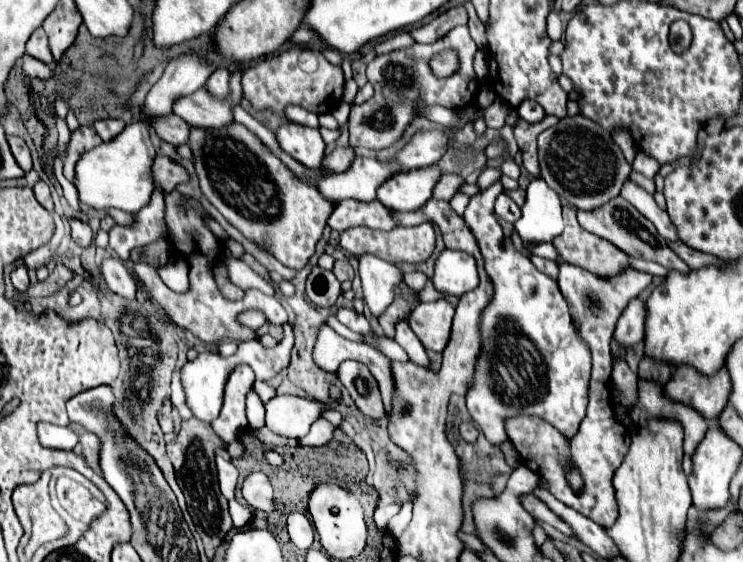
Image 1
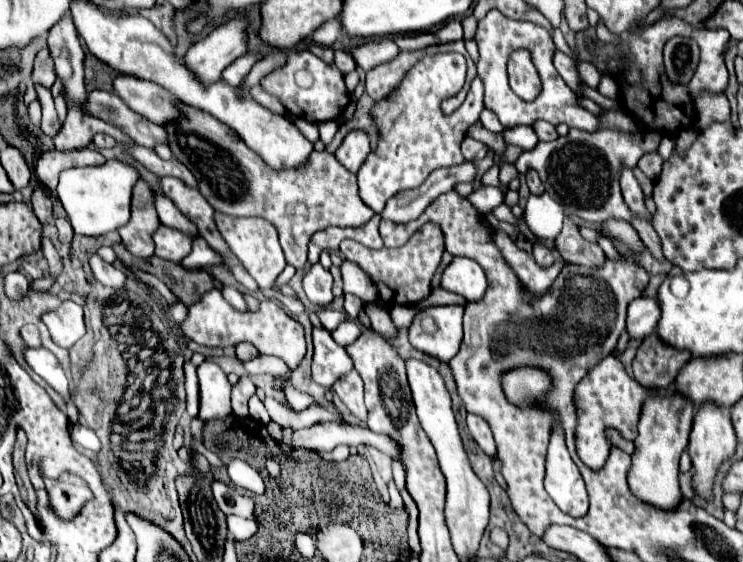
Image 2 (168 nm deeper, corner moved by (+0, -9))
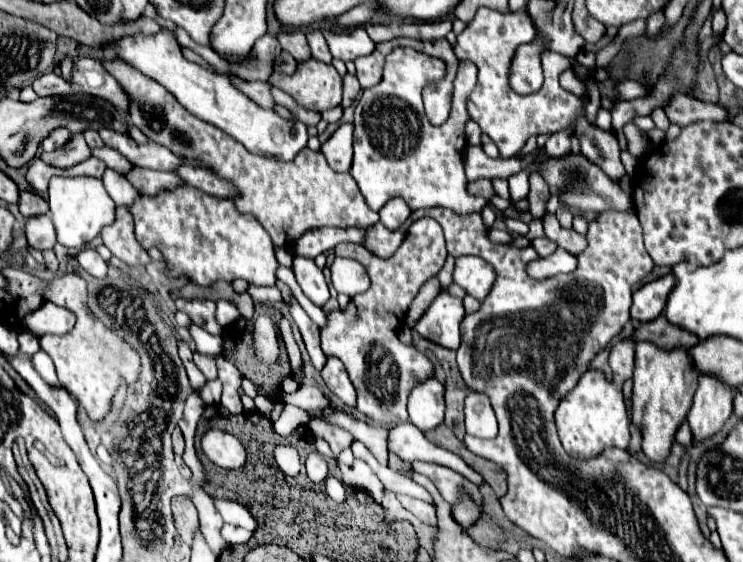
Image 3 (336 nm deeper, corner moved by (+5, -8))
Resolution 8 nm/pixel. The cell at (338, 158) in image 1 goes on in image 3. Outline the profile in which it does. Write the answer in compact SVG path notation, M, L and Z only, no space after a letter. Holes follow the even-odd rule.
M119 59L103 61L103 65L109 67L111 75L123 83L125 91L129 91L131 123L153 143L167 147L173 155L193 161L197 167L231 183L237 191L237 195L231 197L237 211L253 213L261 225L265 225L275 247L291 247L307 229L313 227L369 227L379 221L379 215L367 207L351 173L333 171L321 151L305 147L289 163L253 155L215 125L187 113L157 81L145 77Z

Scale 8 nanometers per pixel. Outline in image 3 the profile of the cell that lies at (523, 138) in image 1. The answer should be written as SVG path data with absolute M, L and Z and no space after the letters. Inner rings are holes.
M529 181L531 189L527 195L529 201L529 211L533 217L543 217L545 215L545 203L549 199L549 189L543 181Z

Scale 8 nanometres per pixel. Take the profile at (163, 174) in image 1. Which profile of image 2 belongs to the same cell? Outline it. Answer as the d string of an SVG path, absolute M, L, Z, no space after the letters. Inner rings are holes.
M138 182L132 192L132 216L130 222L122 228L118 228L120 240L124 248L142 260L150 260L154 254L154 242L152 234L158 228L160 220L154 210L154 196L146 182Z

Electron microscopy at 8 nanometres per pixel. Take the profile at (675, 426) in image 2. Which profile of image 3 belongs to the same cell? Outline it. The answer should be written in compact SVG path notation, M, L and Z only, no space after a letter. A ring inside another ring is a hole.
M637 343L635 349L635 373L633 373L633 393L631 393L631 423L639 427L643 437L643 453L649 461L663 463L675 443L675 433L687 419L693 405L693 395L697 391L697 377L687 351L661 351L653 343Z

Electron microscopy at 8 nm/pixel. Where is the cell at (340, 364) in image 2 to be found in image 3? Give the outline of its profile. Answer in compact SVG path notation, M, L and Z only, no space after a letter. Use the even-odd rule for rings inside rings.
M291 299L289 311L291 311L291 317L297 323L301 335L303 335L303 341L305 341L305 347L309 351L313 367L317 371L321 371L321 367L325 367L325 361L327 361L327 355L321 349L321 329L309 319L309 315L301 309L301 305L295 299Z

